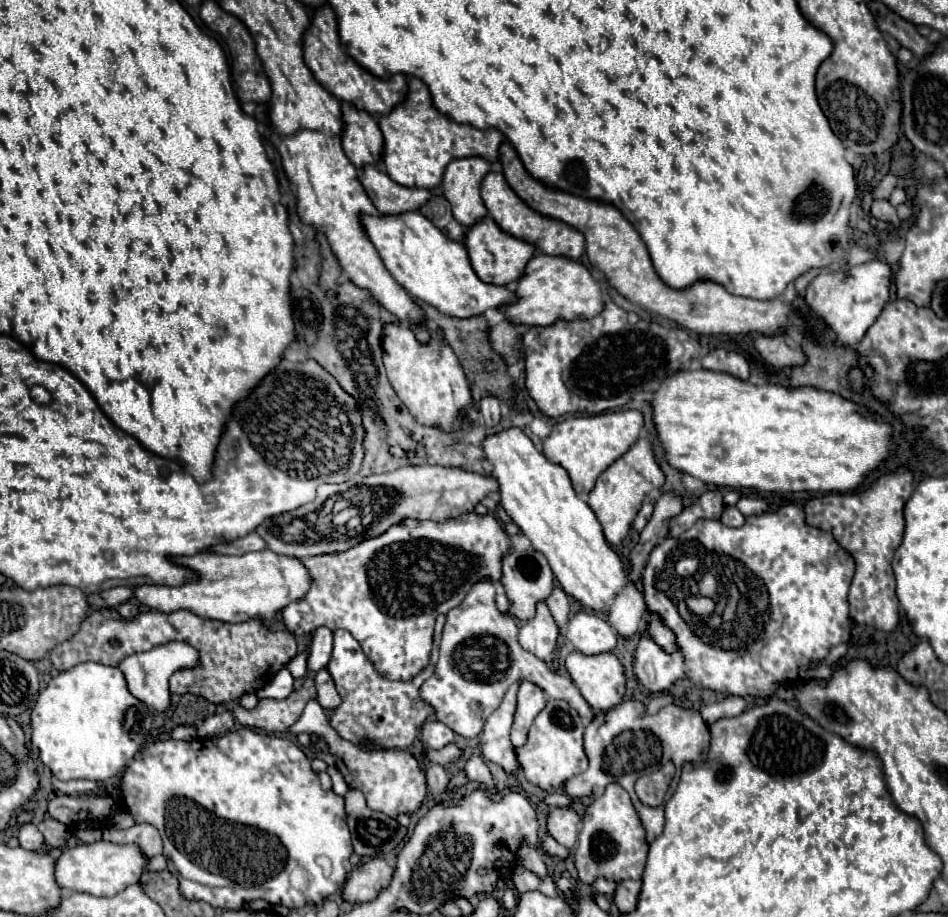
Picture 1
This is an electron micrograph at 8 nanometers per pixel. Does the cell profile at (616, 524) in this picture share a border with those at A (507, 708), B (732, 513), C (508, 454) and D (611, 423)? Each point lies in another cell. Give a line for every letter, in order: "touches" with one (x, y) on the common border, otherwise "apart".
A: apart
B: apart
C: touches (599, 523)
D: touches (613, 462)

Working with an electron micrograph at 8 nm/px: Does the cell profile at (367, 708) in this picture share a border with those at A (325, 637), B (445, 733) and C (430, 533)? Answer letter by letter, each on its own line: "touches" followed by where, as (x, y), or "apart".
A: touches (332, 649)
B: touches (421, 727)
C: touches (371, 661)

